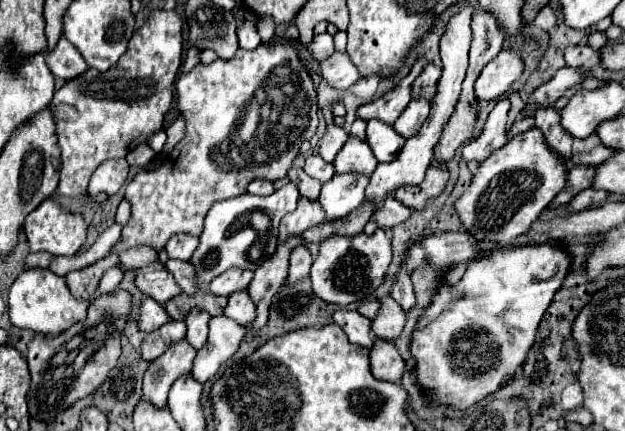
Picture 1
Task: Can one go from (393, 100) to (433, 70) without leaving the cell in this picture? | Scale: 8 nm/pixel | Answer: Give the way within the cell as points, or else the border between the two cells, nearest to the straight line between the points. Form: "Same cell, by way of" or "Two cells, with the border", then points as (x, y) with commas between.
Two cells, with the border (413, 98), (411, 96), (412, 83), (424, 70), (427, 62)

